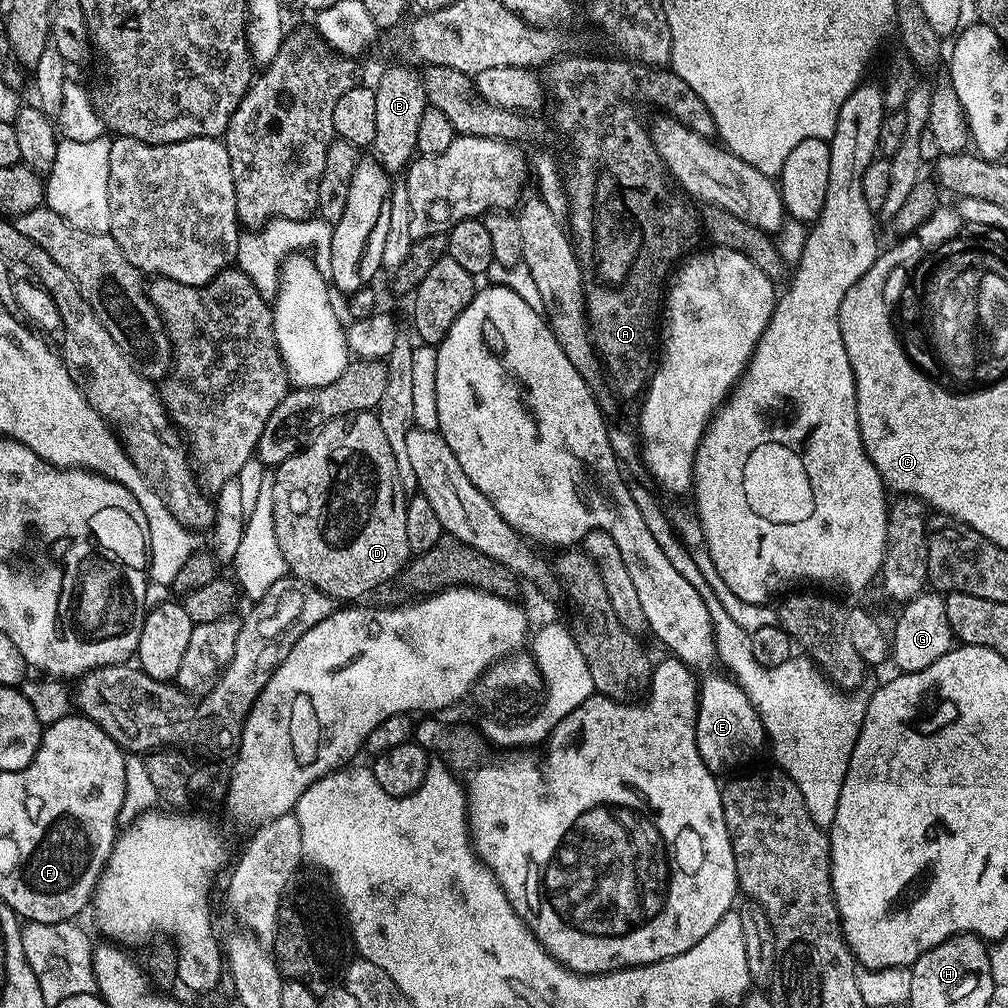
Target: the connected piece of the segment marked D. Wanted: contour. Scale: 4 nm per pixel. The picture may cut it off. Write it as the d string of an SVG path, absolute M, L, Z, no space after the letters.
M375 411L355 412L352 416L339 416L321 426L320 431L304 445L300 451L295 452L286 462L275 465L274 468L274 492L273 492L273 520L274 537L278 540L278 547L285 559L287 571L297 580L304 580L310 586L317 588L331 596L336 602L356 602L359 596L375 590L379 584L392 580L403 573L409 559L406 538L406 510L408 501L404 488L405 481L398 478L398 462L394 462L394 450L390 450L390 441L382 431L382 422L378 422Z

